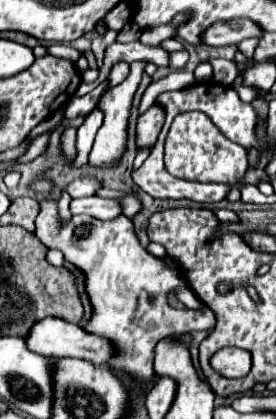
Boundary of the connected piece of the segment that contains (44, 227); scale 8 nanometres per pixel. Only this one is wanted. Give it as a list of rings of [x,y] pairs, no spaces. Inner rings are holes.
[[[44,199],[40,203],[40,213],[36,217],[36,231],[34,235],[50,249],[60,249],[64,253],[64,261],[72,263],[76,269],[80,269],[86,277],[86,293],[92,303],[92,317],[86,325],[82,325],[84,331],[92,335],[100,335],[112,343],[112,347],[118,349],[116,355],[112,355],[112,361],[108,365],[112,369],[124,369],[124,373],[132,373],[136,381],[148,381],[152,377],[154,369],[154,347],[160,339],[166,335],[180,335],[190,333],[198,329],[212,329],[216,325],[214,315],[206,315],[206,311],[192,311],[192,309],[174,309],[168,305],[168,293],[176,287],[186,286],[186,280],[176,269],[170,269],[162,259],[150,255],[138,241],[134,233],[134,225],[128,217],[120,215],[112,221],[100,221],[86,215],[72,215],[68,223],[58,221],[58,205],[54,199]]]

